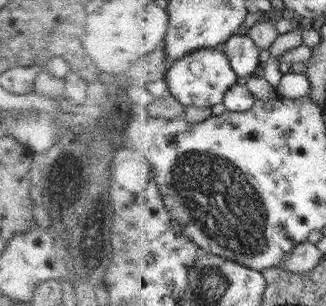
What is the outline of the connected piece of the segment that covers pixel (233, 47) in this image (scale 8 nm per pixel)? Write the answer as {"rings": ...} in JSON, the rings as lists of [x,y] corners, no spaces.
{"rings":[[[237,33],[231,37],[230,41],[223,46],[226,53],[231,58],[234,70],[239,77],[253,76],[260,73],[263,67],[260,61],[261,47],[258,47],[254,38],[249,35]]]}

